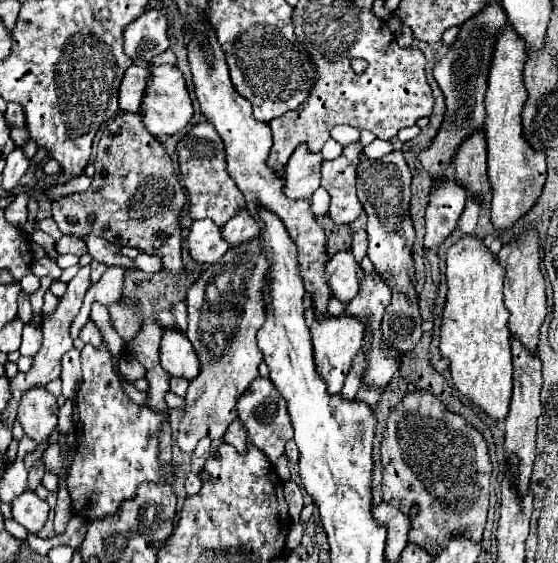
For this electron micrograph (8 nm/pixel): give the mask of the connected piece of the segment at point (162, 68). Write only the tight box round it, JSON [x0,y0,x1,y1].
[140,65,192,137]

